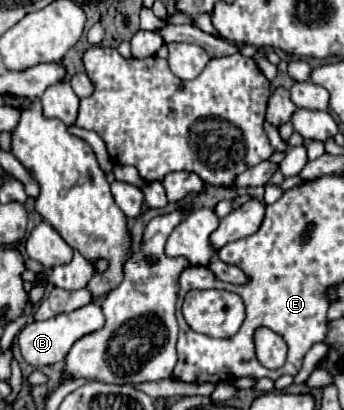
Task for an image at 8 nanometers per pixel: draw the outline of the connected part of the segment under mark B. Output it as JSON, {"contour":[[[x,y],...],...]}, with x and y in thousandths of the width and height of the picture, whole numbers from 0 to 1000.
{"contour":[[[262,737],[215,761],[198,761],[198,766],[174,766],[174,771],[157,771],[145,780],[128,780],[128,785],[110,785],[99,780],[93,790],[76,790],[47,829],[52,829],[52,844],[58,844],[58,859],[70,868],[70,878],[81,888],[93,888],[99,898],[122,898],[122,893],[140,893],[140,888],[163,888],[163,883],[180,883],[203,854],[203,844],[233,829],[238,820],[250,815],[267,815],[273,805],[291,805],[302,795],[302,766],[291,756],[291,741],[279,737]]]}

